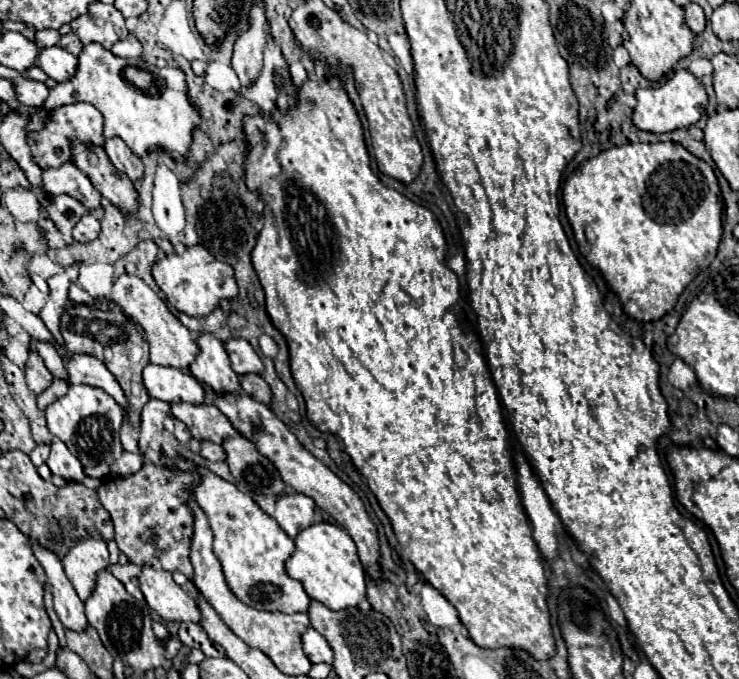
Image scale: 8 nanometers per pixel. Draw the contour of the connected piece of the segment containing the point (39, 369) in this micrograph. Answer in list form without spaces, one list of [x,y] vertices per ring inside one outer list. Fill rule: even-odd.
[[[34,348],[30,350],[30,358],[26,362],[26,382],[36,394],[44,392],[44,388],[48,388],[48,384],[52,382],[52,374],[48,372]]]

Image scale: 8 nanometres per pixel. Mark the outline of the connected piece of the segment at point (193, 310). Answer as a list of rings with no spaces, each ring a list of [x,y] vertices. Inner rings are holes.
[[[198,244],[186,248],[184,254],[170,254],[156,260],[152,266],[152,276],[160,290],[166,294],[168,304],[172,304],[178,312],[184,312],[188,316],[208,316],[220,300],[230,300],[238,294],[232,268],[224,262],[218,262],[206,248]]]

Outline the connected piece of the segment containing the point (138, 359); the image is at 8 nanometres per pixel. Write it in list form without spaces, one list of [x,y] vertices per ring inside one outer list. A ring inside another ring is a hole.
[[[76,306],[72,312],[62,314],[62,336],[66,340],[66,348],[72,354],[92,354],[100,358],[106,368],[116,376],[118,384],[124,390],[126,402],[128,402],[128,414],[122,424],[122,446],[126,452],[136,452],[138,450],[138,436],[140,436],[140,420],[142,420],[142,408],[150,400],[150,396],[144,392],[142,384],[142,370],[150,362],[148,360],[148,342],[142,334],[142,330],[122,312],[100,312],[96,308],[88,306]]]

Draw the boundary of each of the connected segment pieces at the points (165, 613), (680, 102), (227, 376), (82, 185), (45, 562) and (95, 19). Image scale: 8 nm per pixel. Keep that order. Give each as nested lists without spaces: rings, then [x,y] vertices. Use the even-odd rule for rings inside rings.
[[[148,564],[142,566],[138,576],[140,590],[148,602],[148,606],[162,618],[174,622],[198,622],[200,610],[196,600],[190,598],[166,570],[152,568]]]
[[[678,70],[670,80],[666,80],[656,88],[636,90],[636,100],[638,104],[632,112],[632,122],[636,124],[636,128],[660,134],[660,132],[672,132],[696,124],[708,104],[708,94],[700,78],[692,76],[688,70]]]
[[[208,332],[198,334],[194,342],[198,346],[198,356],[188,366],[192,376],[204,382],[214,394],[240,392],[240,376],[232,370],[224,344]]]
[[[64,162],[58,168],[44,168],[42,186],[46,192],[54,196],[68,194],[80,200],[90,210],[100,208],[100,200],[102,200],[100,192],[92,186],[88,176],[84,176],[72,162]]]
[[[30,540],[32,552],[46,572],[46,582],[52,588],[52,598],[54,598],[54,610],[62,624],[70,630],[84,630],[88,626],[88,620],[84,616],[84,604],[78,598],[76,590],[72,588],[72,582],[66,578],[64,568],[60,564],[60,558],[52,554],[48,548],[38,544],[36,540]]]
[[[102,2],[90,4],[88,16],[76,18],[74,22],[70,22],[70,26],[84,46],[90,42],[98,42],[108,50],[116,42],[126,40],[130,34],[124,24],[124,16],[114,6],[108,6]]]

